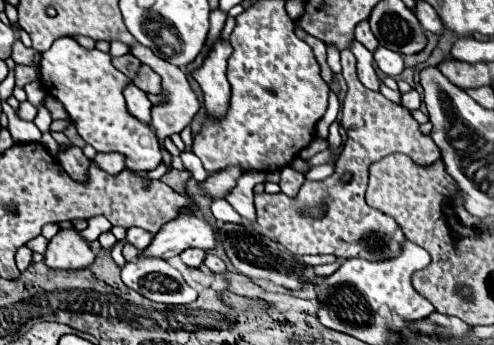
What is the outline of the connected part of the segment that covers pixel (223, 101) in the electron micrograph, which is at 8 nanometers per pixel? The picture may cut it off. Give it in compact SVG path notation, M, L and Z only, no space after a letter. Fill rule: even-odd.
M217 41L207 55L205 63L191 75L201 85L205 97L205 109L209 115L223 115L227 111L227 99L231 99L231 85L227 83L227 59L233 47L227 41Z

